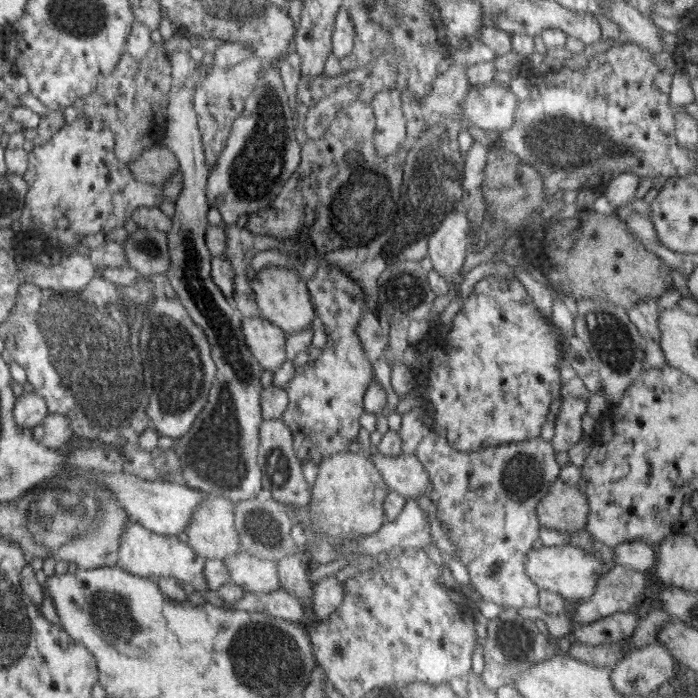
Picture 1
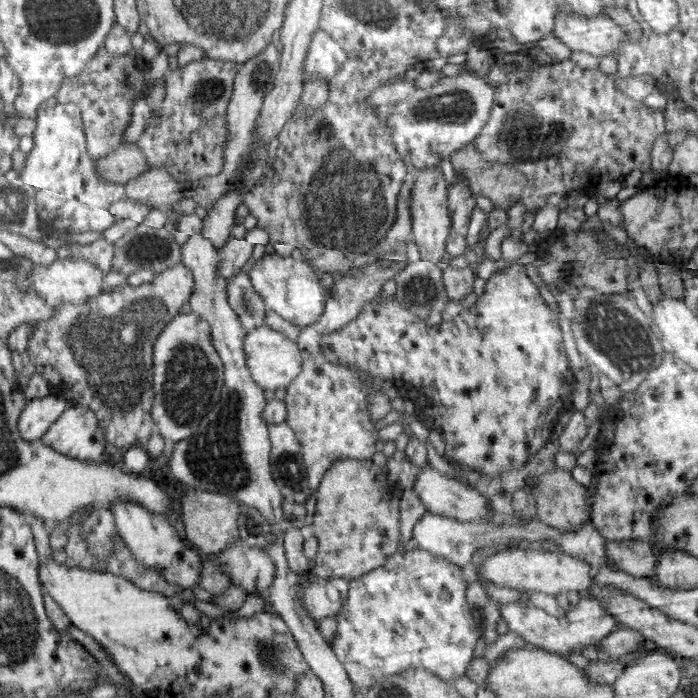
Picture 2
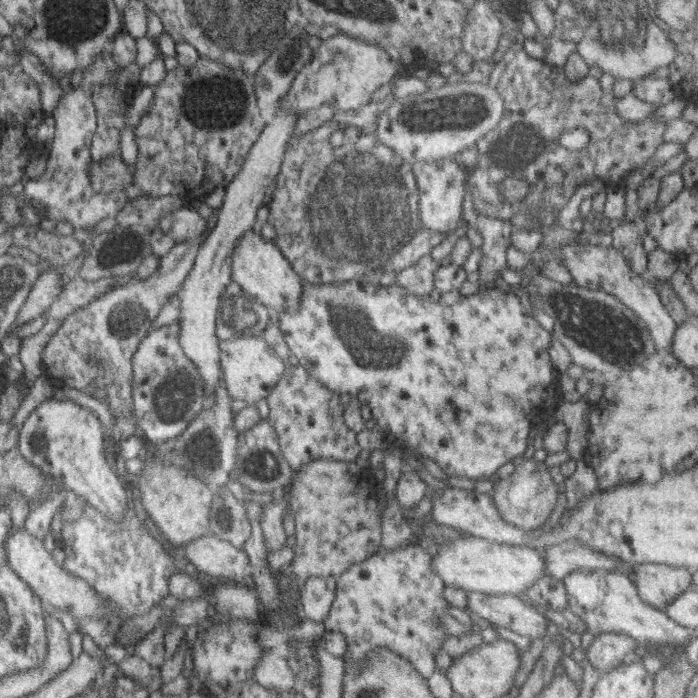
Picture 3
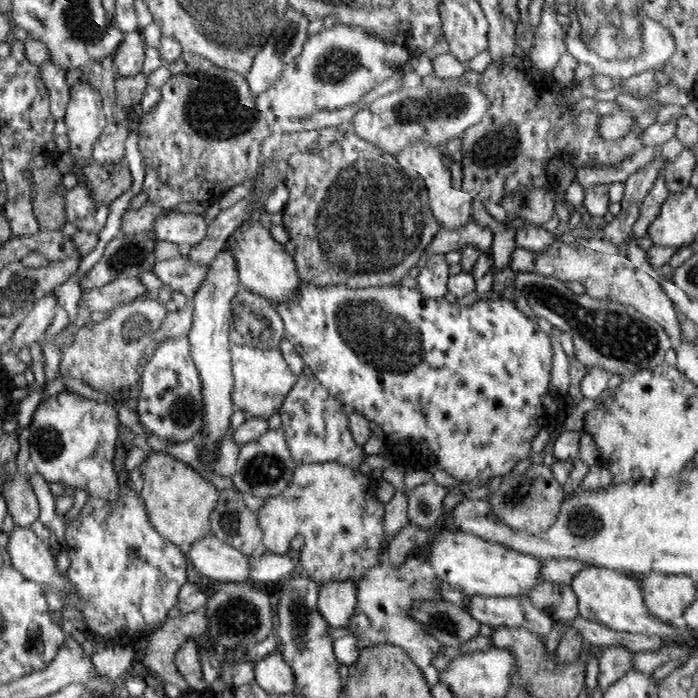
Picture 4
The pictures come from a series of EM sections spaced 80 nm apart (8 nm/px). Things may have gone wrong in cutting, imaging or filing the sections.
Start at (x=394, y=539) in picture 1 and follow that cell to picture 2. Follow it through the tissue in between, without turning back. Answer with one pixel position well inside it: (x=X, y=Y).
(x=456, y=541)

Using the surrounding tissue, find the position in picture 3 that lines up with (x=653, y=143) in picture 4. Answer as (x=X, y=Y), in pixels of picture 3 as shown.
(x=664, y=148)

